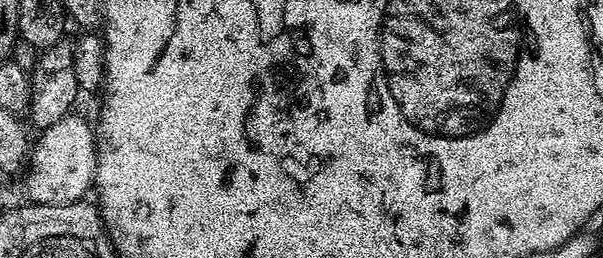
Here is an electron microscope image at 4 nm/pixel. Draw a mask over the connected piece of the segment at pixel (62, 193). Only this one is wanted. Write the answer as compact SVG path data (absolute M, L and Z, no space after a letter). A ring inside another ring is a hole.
M70 113L65 115L59 121L55 121L55 125L51 125L50 127L44 128L40 132L41 135L38 137L36 136L35 142L32 144L31 147L31 156L29 159L29 170L31 169L31 174L28 175L25 181L25 191L29 194L27 197L29 203L42 203L43 205L63 205L64 203L80 203L82 200L86 198L85 195L88 191L91 191L91 188L94 186L96 177L97 177L97 148L99 146L98 140L95 138L95 131L89 128L89 123L85 119L80 119L77 116L77 113Z

